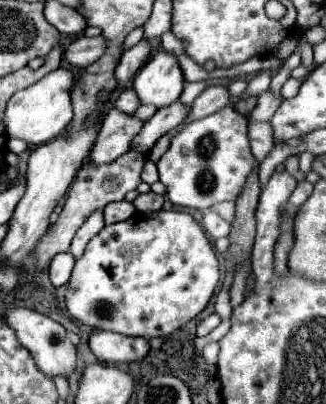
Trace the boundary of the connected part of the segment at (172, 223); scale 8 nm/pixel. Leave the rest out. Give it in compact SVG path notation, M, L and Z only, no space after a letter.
M158 210L134 214L124 222L116 222L100 230L100 234L88 242L84 256L76 260L64 298L68 314L78 322L124 336L154 338L172 334L200 314L210 302L218 280L220 262L204 228L188 212Z

